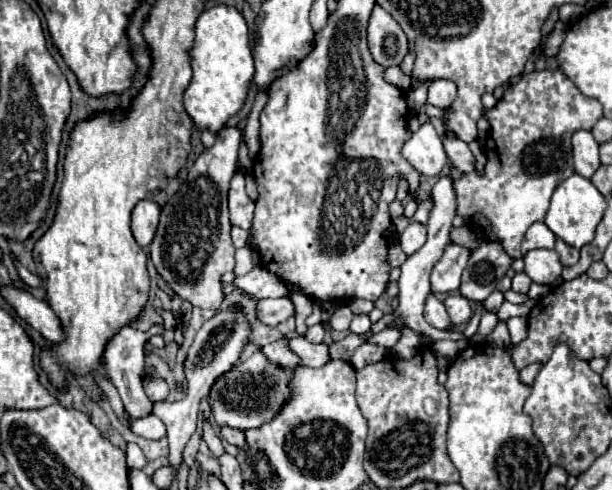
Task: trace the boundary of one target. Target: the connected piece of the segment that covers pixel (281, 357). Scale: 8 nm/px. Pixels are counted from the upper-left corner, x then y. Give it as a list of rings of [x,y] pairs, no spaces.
[[[283,337],[281,339],[277,339],[277,341],[273,341],[273,343],[269,343],[267,347],[263,347],[261,351],[263,351],[263,355],[273,363],[273,365],[277,365],[277,367],[281,367],[281,369],[293,369],[295,365],[299,365],[299,357],[295,357],[295,353],[291,353],[289,349],[287,349],[287,345],[283,345]]]

